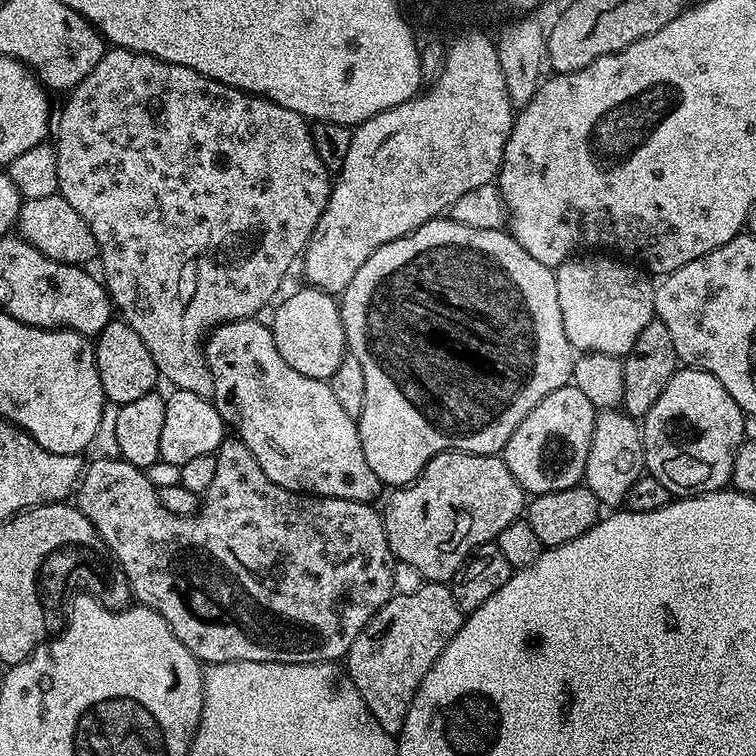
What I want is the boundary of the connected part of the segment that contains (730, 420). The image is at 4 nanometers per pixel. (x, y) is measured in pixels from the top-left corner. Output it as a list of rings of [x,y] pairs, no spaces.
[[[681,367],[672,375],[670,382],[666,382],[666,390],[662,390],[658,402],[654,402],[654,406],[650,406],[648,413],[642,417],[642,431],[644,433],[644,466],[647,475],[658,478],[658,482],[662,482],[662,486],[666,486],[666,490],[670,490],[673,497],[676,498],[702,496],[705,492],[718,492],[727,489],[732,479],[734,458],[738,454],[740,445],[745,441],[745,415],[746,413],[738,406],[738,402],[734,402],[734,398],[730,398],[730,394],[726,394],[726,386],[722,386],[722,382],[718,382],[718,378],[714,378],[714,374],[704,372],[701,368]]]

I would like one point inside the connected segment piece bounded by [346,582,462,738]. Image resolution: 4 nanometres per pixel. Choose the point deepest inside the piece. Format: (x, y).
(386, 663)

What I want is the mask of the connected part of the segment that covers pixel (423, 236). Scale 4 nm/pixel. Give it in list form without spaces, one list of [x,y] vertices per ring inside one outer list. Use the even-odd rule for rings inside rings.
[[[451,218],[427,220],[410,234],[374,250],[374,254],[362,262],[362,270],[350,278],[350,286],[346,286],[338,303],[347,351],[358,358],[362,374],[366,377],[366,406],[362,406],[362,414],[358,417],[362,450],[366,454],[366,462],[370,462],[370,470],[378,474],[384,486],[409,484],[424,469],[426,462],[430,462],[430,458],[443,452],[473,452],[483,456],[503,453],[506,442],[514,430],[518,430],[526,414],[530,414],[542,398],[565,387],[572,378],[574,349],[566,338],[566,326],[562,326],[562,306],[558,306],[555,271],[542,266],[538,258],[530,258],[512,235],[499,228],[474,230],[474,226],[462,226]]]

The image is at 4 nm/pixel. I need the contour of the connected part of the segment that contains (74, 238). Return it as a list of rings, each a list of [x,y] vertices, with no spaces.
[[[58,194],[50,198],[24,200],[15,227],[21,240],[27,240],[30,246],[42,250],[46,258],[54,258],[63,264],[88,266],[91,260],[93,263],[100,255],[94,230],[90,230],[82,214],[78,214],[78,210],[74,210],[74,206],[70,206],[70,202]]]

